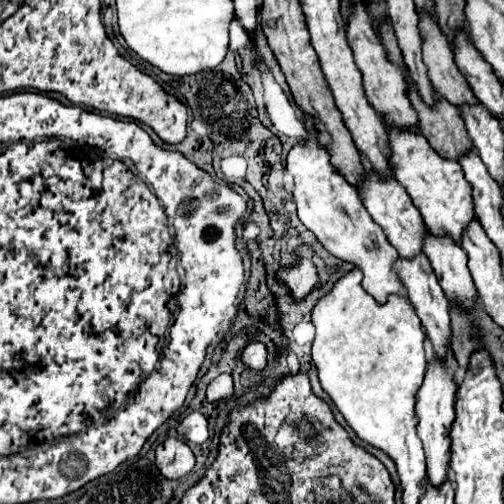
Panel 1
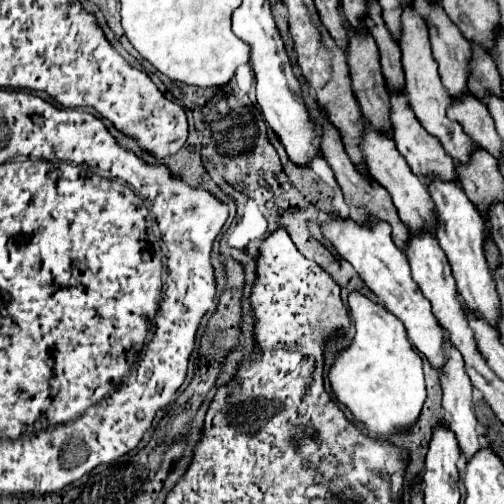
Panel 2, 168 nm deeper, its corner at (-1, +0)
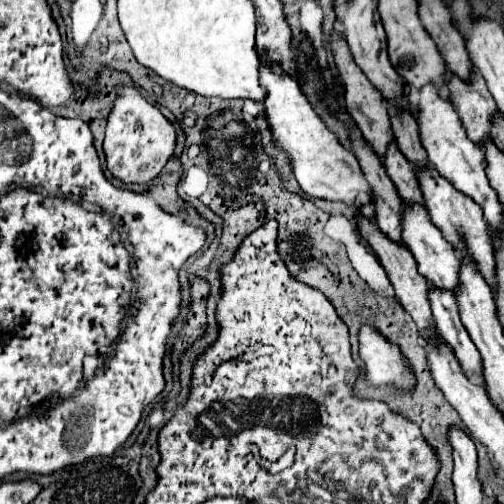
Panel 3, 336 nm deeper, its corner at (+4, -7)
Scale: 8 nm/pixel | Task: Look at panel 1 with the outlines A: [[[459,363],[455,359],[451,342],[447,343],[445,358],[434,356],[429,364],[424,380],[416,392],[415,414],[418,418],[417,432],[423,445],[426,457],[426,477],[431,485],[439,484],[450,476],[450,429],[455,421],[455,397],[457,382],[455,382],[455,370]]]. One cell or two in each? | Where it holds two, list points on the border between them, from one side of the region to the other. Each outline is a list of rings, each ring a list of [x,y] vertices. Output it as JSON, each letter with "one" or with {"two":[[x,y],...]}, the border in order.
{"A":"one"}

